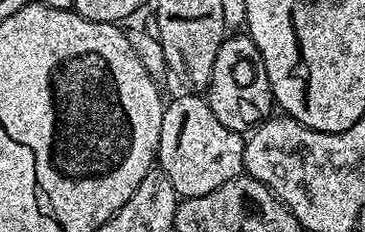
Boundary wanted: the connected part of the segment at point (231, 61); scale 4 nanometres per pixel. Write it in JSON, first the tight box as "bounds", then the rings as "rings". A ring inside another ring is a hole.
{"bounds":[207,33,275,133],"rings":[[[241,33],[226,38],[215,57],[214,73],[211,74],[207,88],[207,102],[211,113],[227,125],[227,129],[242,133],[252,132],[253,128],[265,122],[274,114],[275,104],[273,90],[267,77],[267,69],[263,65],[263,57],[248,34]]]}

